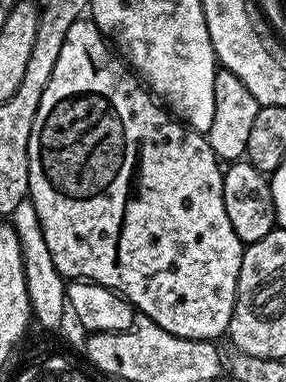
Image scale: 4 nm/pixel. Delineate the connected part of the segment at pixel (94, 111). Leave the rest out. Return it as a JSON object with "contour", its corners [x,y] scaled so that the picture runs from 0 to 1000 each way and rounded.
{"contour":[[[318,50],[262,55],[217,113],[217,136],[203,141],[203,165],[175,196],[175,217],[161,217],[161,238],[147,238],[147,270],[133,270],[133,291],[119,301],[98,387],[98,516],[119,531],[119,552],[133,552],[133,584],[147,584],[147,615],[161,615],[161,649],[189,675],[189,699],[203,699],[210,717],[227,730],[290,730],[329,746],[395,757],[455,791],[479,822],[552,846],[552,856],[566,856],[566,866],[594,866],[594,877],[682,893],[755,893],[780,885],[797,869],[797,848],[818,814],[832,720],[860,649],[857,634],[818,615],[818,594],[804,594],[790,531],[776,531],[780,476],[773,424],[734,385],[724,356],[661,338],[619,314],[465,199],[451,173],[395,136],[381,110],[350,89],[350,73]]]}

